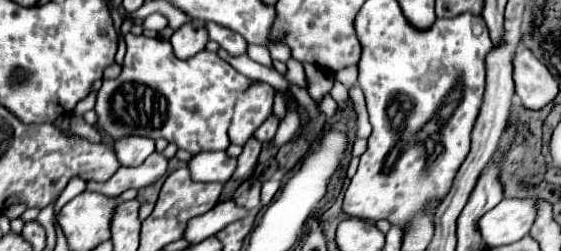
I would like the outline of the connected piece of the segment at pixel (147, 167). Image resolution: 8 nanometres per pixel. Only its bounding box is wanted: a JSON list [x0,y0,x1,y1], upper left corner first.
[86,152,168,198]

